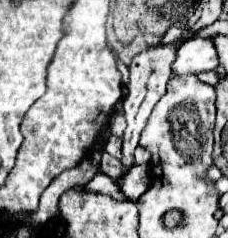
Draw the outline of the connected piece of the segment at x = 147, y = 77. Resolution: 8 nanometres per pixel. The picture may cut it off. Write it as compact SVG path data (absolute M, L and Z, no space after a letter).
M183 40L171 42L171 44L159 44L155 48L147 48L143 52L139 52L131 66L131 78L129 78L129 86L127 86L127 96L123 100L123 110L125 110L125 118L127 118L127 128L123 134L123 148L121 148L121 164L123 164L123 174L127 174L133 166L133 152L139 144L139 136L147 124L147 118L153 110L153 106L159 102L159 98L165 94L165 86L171 80L173 72L171 72L171 64L175 62L175 52L179 50L179 44Z

